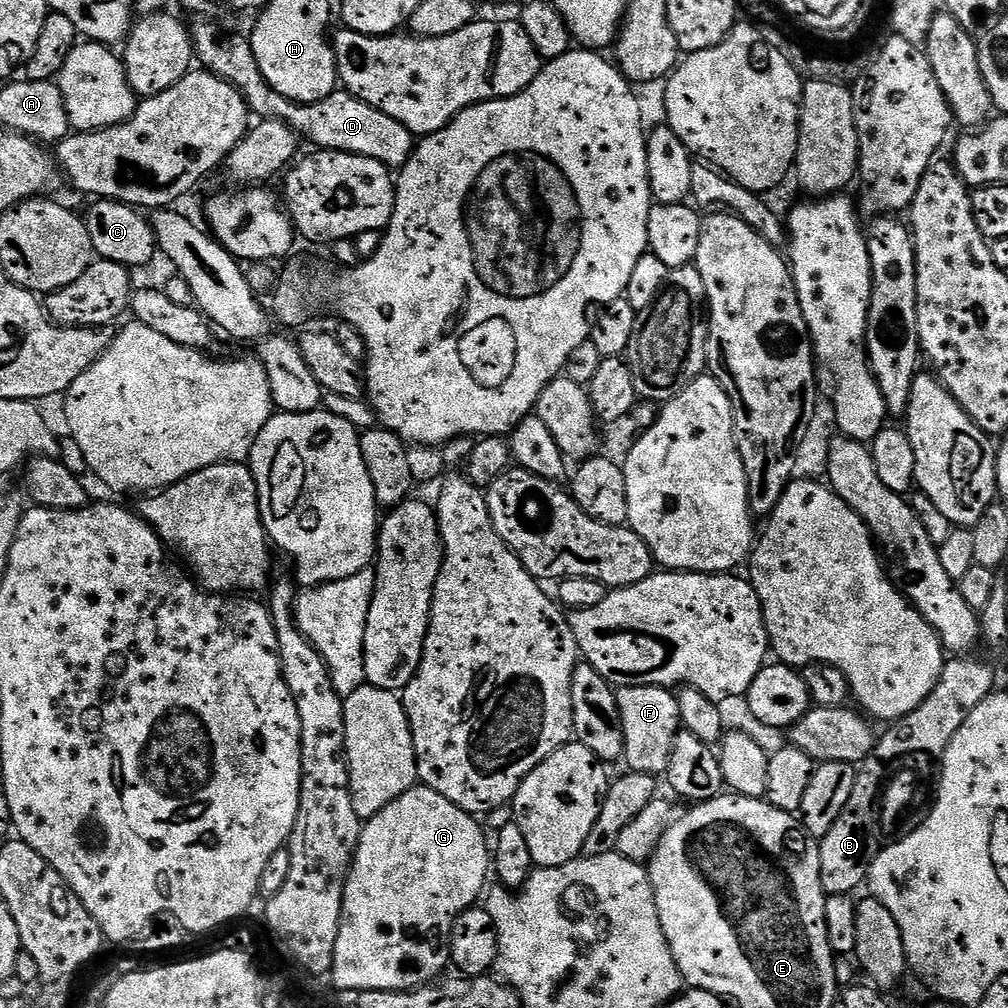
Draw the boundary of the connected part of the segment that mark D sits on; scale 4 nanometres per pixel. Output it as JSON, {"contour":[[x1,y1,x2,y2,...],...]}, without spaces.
{"contour":[[200,18,195,21,196,25,191,25,190,35,195,59,199,63,201,60,204,63,201,65,207,71,213,72,216,76,221,76,226,82,234,85,244,95,244,100,248,104,248,111,253,117,265,120,281,120,286,122,286,126,295,130,296,135,303,138,307,143,309,140,310,143,316,144,312,146,317,149,325,152,349,152,355,156,374,158,385,164,390,170,403,168,406,161,412,157,413,134,409,128,402,126,402,122,398,122,398,118,390,118,390,114,382,114,382,110,354,98,349,92,343,90,335,90,324,100,316,101,313,104,298,104,290,98,283,97,263,77,262,70,259,69,258,61,254,56,254,50,251,49,249,37,245,33,243,36,242,33,235,32,234,29,227,28,226,25,219,24,218,21,212,19,216,18]]}

